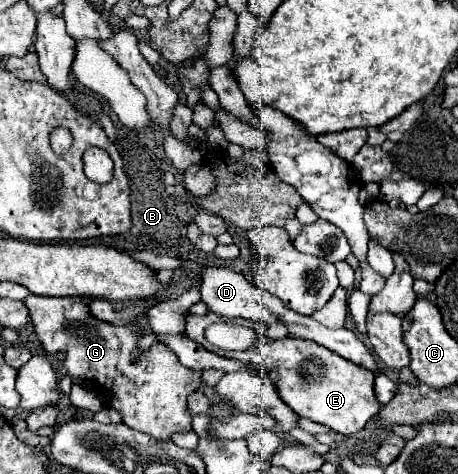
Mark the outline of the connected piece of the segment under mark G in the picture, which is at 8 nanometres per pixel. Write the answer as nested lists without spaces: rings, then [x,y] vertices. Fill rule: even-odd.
[[[26,296],[24,300],[26,308],[30,310],[30,318],[36,330],[36,336],[48,356],[52,354],[64,354],[64,368],[72,378],[80,378],[84,382],[96,380],[104,404],[108,408],[114,408],[122,414],[122,422],[138,432],[150,434],[156,440],[172,440],[174,434],[186,434],[192,430],[192,416],[186,406],[188,394],[200,388],[202,384],[202,372],[192,370],[180,364],[176,354],[160,342],[154,342],[148,350],[138,350],[138,340],[142,338],[142,332],[138,324],[110,324],[102,322],[96,316],[92,316],[88,304],[84,298],[44,298],[44,296]]]

